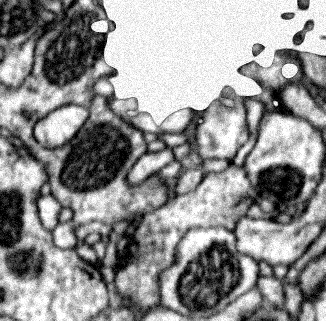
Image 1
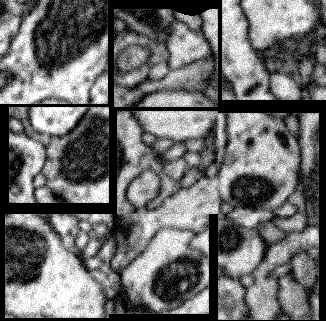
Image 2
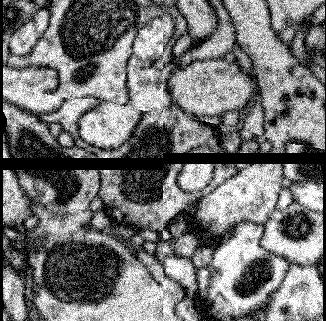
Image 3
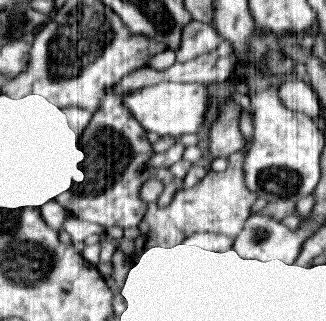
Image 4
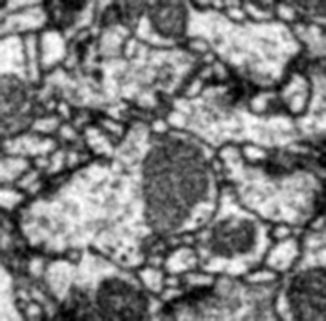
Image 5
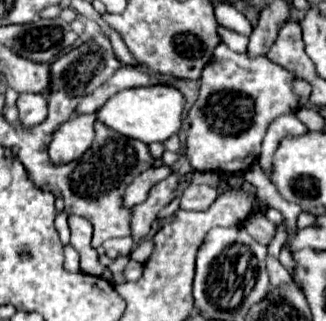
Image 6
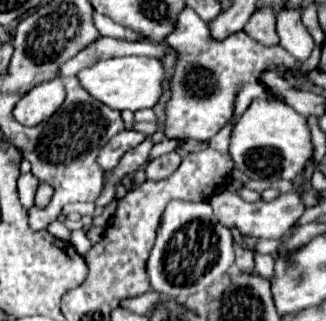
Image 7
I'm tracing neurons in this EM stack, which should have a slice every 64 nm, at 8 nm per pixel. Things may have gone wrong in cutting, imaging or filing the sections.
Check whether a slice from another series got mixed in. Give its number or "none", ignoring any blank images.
5

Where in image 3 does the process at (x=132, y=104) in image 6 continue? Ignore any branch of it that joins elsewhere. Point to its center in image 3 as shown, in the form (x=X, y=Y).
(x=209, y=87)

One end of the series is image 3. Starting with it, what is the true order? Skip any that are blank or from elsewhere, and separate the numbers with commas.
3, 2, 4, 1, 7, 6

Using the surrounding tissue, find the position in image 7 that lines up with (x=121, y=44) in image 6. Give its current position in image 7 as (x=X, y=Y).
(x=94, y=9)

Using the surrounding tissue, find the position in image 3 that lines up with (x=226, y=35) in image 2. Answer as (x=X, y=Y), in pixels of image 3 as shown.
(x=244, y=16)

